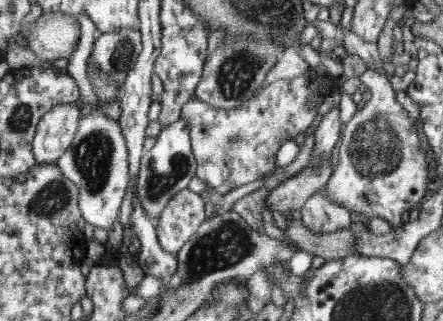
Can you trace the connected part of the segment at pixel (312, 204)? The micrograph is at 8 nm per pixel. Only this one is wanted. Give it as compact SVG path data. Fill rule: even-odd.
M327 184L305 202L300 212L303 226L313 232L332 233L351 226L349 210L327 200Z

